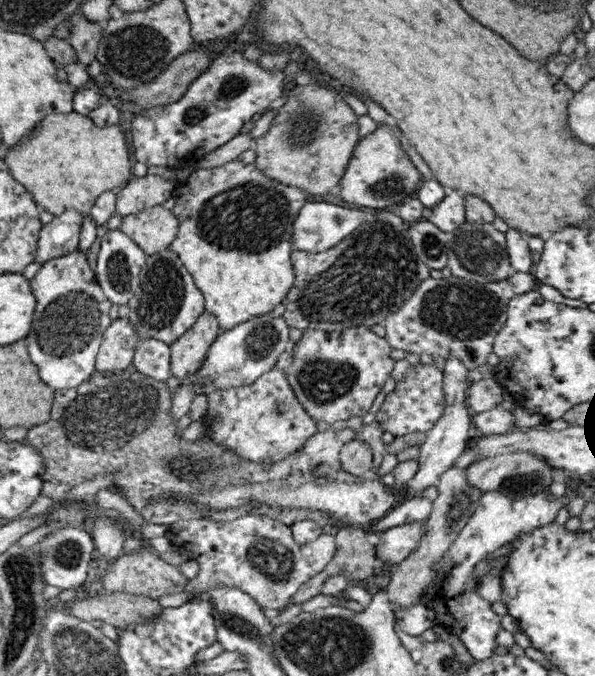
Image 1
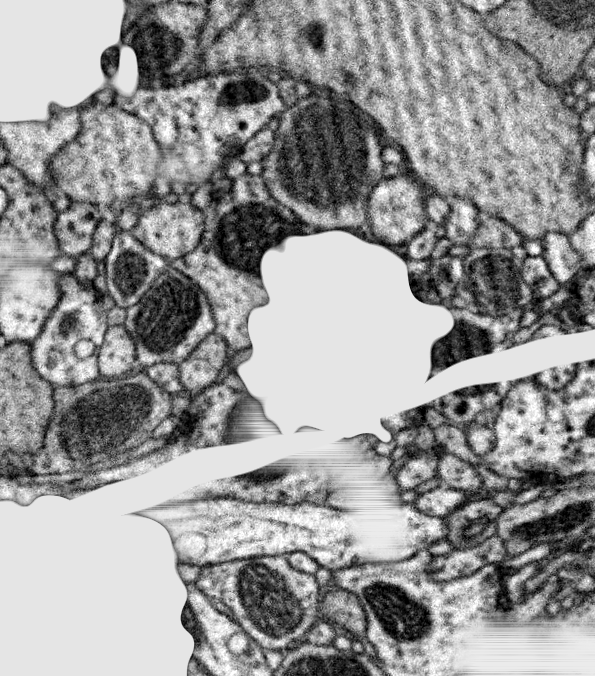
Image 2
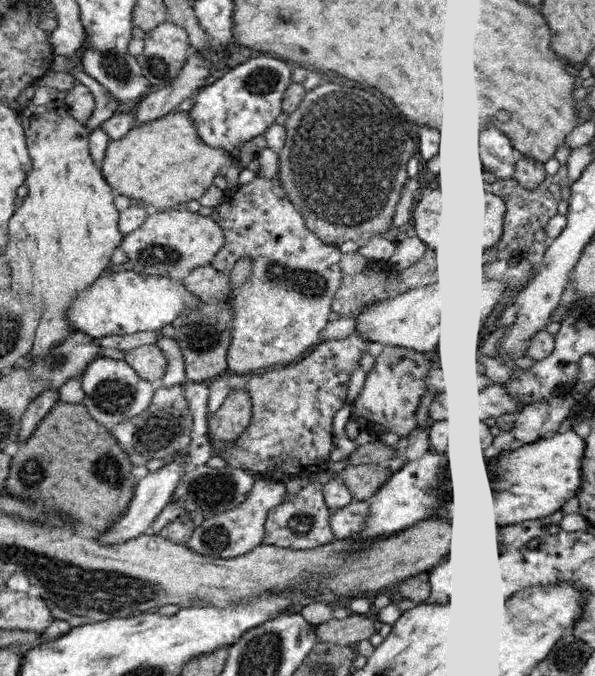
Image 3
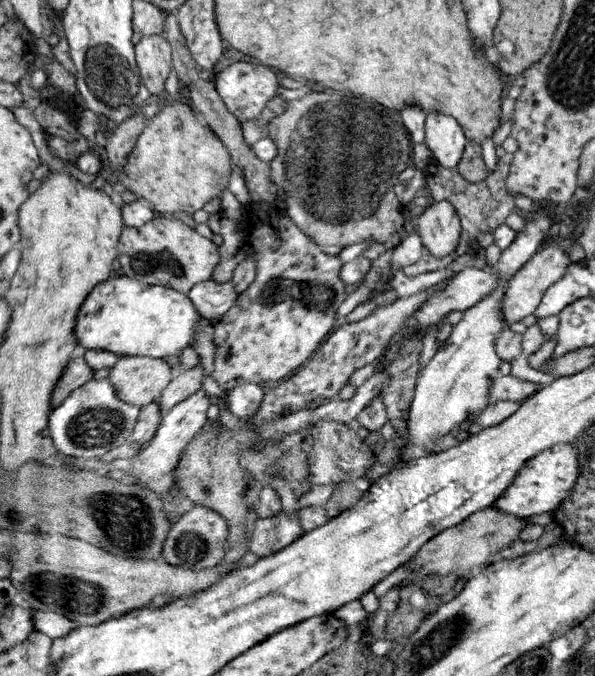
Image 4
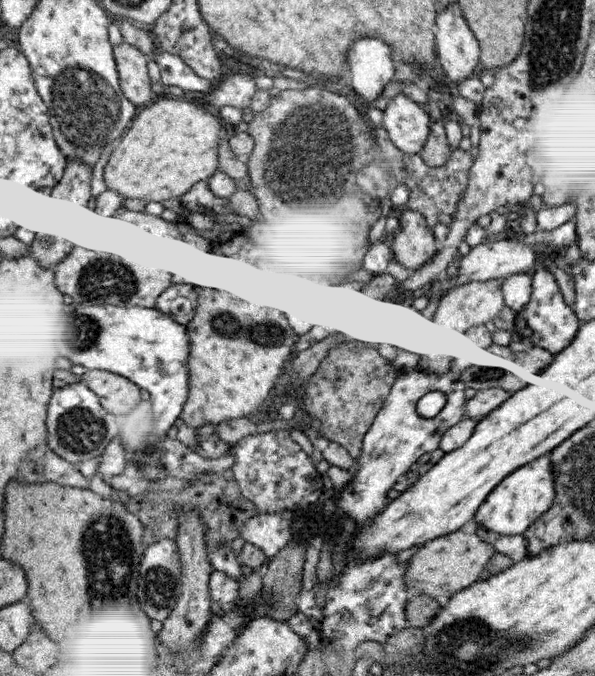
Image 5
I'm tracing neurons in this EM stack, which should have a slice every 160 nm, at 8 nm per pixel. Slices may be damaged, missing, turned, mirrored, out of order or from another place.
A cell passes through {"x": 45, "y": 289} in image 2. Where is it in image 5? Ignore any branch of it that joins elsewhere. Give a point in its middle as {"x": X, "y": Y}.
{"x": 142, "y": 343}

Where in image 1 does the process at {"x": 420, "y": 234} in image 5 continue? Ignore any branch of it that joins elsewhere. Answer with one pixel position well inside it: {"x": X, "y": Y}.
{"x": 381, "y": 173}

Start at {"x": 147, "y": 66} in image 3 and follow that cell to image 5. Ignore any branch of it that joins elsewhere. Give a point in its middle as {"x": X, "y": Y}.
{"x": 134, "y": 67}

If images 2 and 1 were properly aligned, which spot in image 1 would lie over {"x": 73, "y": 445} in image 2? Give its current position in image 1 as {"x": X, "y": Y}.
{"x": 78, "y": 445}

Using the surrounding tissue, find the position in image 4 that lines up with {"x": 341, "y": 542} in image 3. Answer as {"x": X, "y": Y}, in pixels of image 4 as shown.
{"x": 336, "y": 547}

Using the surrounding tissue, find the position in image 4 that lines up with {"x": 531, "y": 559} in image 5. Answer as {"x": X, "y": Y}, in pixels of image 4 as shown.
{"x": 573, "y": 534}

